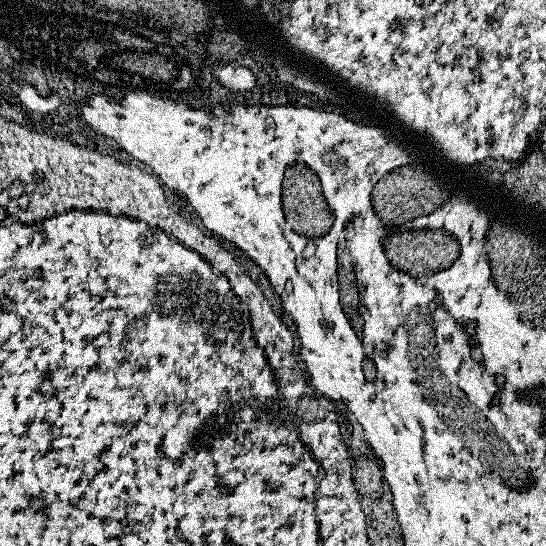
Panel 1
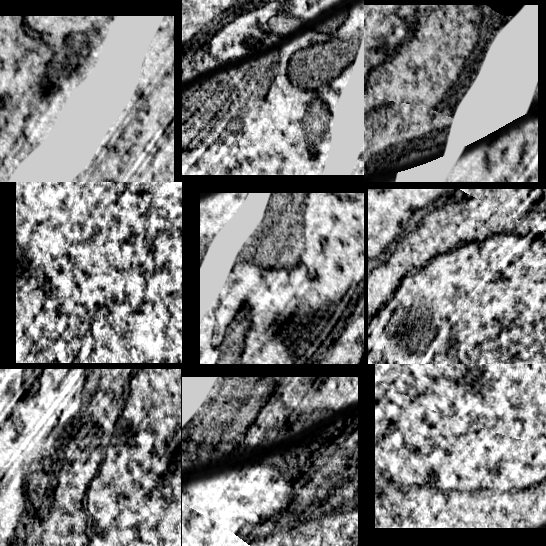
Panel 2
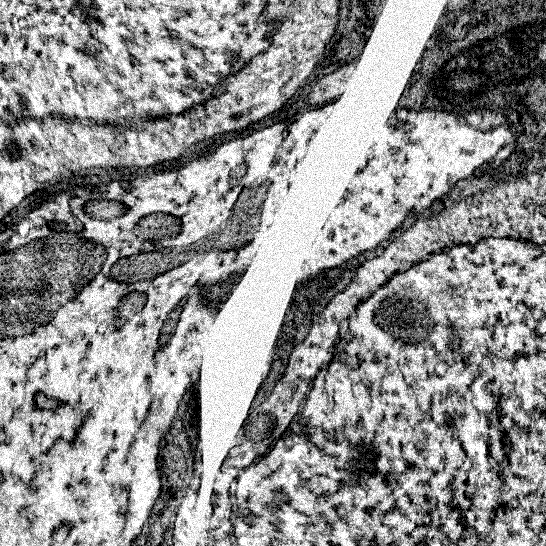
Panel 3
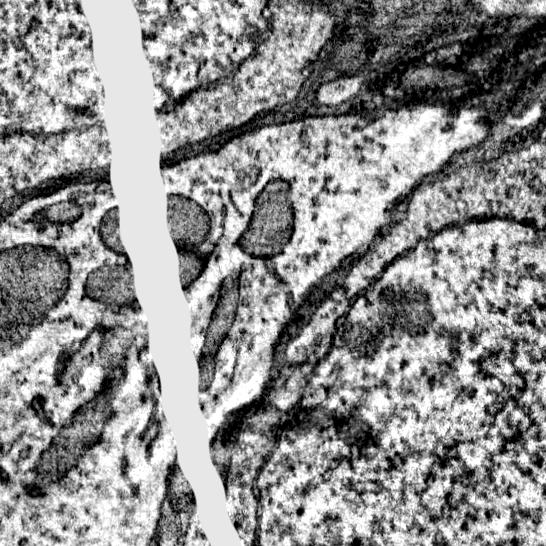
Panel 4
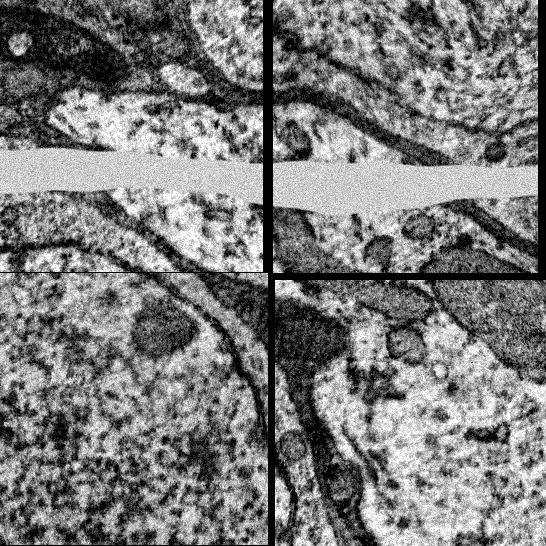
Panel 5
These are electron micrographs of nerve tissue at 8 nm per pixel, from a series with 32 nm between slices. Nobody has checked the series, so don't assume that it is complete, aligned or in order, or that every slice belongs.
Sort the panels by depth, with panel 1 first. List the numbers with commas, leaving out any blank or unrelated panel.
1, 4, 2, 3, 5

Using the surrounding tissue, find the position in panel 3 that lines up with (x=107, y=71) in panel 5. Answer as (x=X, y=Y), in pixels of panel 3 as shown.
(x=460, y=84)

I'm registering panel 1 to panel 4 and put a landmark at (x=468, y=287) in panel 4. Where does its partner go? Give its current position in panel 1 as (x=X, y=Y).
(x=114, y=277)

